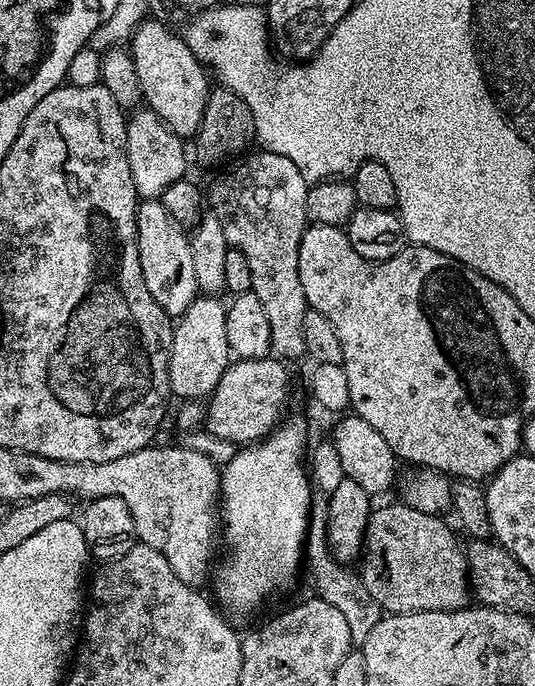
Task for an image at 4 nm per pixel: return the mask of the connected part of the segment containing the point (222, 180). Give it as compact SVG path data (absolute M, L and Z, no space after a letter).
M256 150L253 156L245 155L239 162L233 163L229 172L224 172L209 188L206 188L206 204L211 215L218 218L222 231L226 234L229 248L236 248L246 254L250 266L252 292L258 294L258 302L266 309L266 319L270 322L271 355L285 362L293 362L305 355L302 342L302 322L308 313L306 290L302 290L302 278L298 278L298 250L302 234L310 221L306 214L306 194L310 187L307 180L298 174L298 166L282 154Z

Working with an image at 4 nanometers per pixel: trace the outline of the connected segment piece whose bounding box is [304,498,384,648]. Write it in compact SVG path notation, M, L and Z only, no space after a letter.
M316 498L312 502L312 510L308 522L308 534L305 540L305 563L309 564L310 578L317 590L317 597L337 607L345 615L346 626L350 629L353 647L360 648L370 631L384 615L383 608L371 597L359 573L336 560L328 544L328 503L325 499Z

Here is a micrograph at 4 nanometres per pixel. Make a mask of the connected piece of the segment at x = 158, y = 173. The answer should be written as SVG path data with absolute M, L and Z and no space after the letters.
M141 106L135 111L131 113L127 117L126 120L126 158L130 158L130 178L134 178L134 186L136 187L136 195L137 197L143 198L145 200L154 200L160 197L163 192L166 190L166 186L174 186L174 182L178 182L179 180L185 179L186 173L184 172L188 168L188 158L190 162L190 156L184 153L184 144L185 141L181 139L181 137L176 136L172 133L171 130L168 129L162 122L162 118L158 118L158 114L154 114L150 109L146 106Z

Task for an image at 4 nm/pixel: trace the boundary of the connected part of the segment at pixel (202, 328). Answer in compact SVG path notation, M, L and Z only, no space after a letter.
M212 294L197 295L194 302L175 321L172 330L172 345L168 355L168 386L173 397L181 396L184 402L200 402L212 395L218 386L218 378L228 369L230 353L226 342L226 304Z

